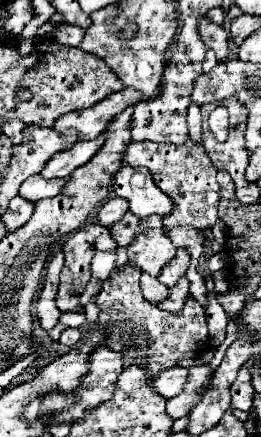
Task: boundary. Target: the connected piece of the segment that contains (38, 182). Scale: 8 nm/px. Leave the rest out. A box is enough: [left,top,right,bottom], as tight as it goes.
[19,176,69,200]

